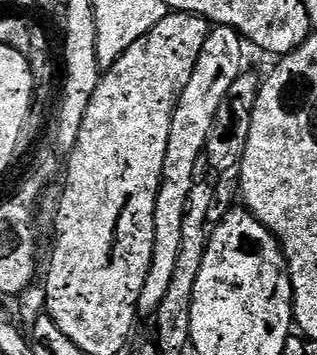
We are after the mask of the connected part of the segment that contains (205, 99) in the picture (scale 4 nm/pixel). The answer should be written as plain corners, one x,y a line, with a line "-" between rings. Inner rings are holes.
213,26
209,30
206,41
202,45
202,53
198,53
198,65
194,65
194,73
190,73
190,81
186,81
186,89
182,89
180,100
170,121
170,141
166,145
166,161
162,169
162,181
158,189
158,201
154,205
154,253
150,261
150,273
146,273
146,285
142,285
142,297
138,297
137,312
141,316
155,316
158,305
162,305
162,297
166,297
166,289
174,274
178,262
178,248
182,246
182,217
186,213
186,201
190,197
190,189
197,182
196,162
201,162
204,155
206,137
210,137
210,125
214,125
214,113
218,113
218,105
222,105
222,97
234,85
234,81
245,70
244,47
242,36
229,27

